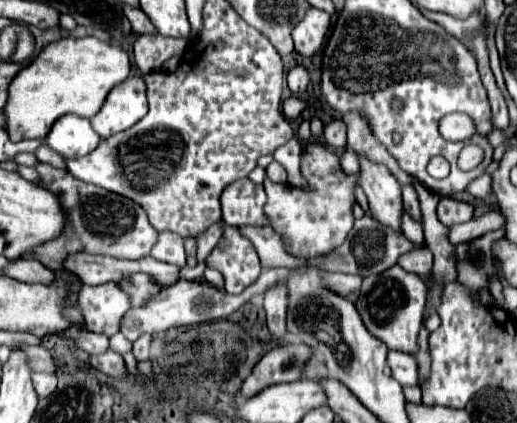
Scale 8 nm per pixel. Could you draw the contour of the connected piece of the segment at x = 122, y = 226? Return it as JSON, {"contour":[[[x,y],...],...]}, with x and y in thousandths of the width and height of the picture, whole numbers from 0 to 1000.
{"contour":[[[77,385],[70,404],[81,418],[81,437],[89,447],[101,447],[104,461],[112,461],[120,494],[132,513],[132,527],[128,527],[120,560],[85,574],[85,589],[74,584],[50,598],[66,598],[77,622],[85,622],[89,631],[101,631],[101,641],[112,641],[112,645],[120,641],[120,617],[128,612],[128,603],[147,598],[147,593],[217,603],[224,612],[275,612],[290,603],[294,584],[306,570],[306,546],[290,532],[282,499],[267,480],[236,461],[213,456],[197,442],[170,437],[132,414],[132,404],[104,400],[89,385]]]}

